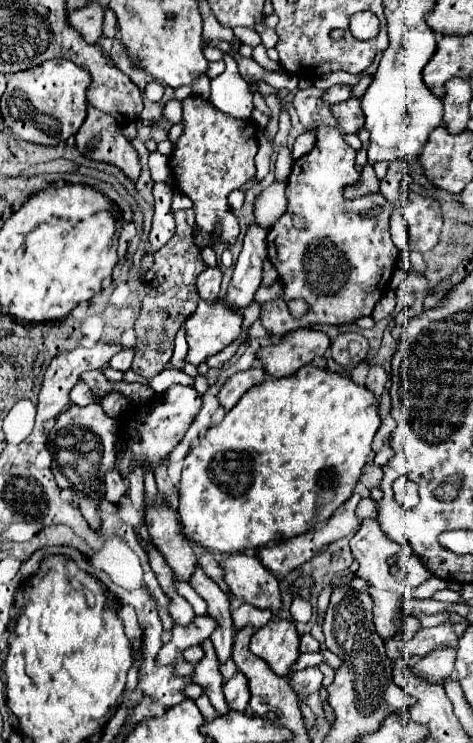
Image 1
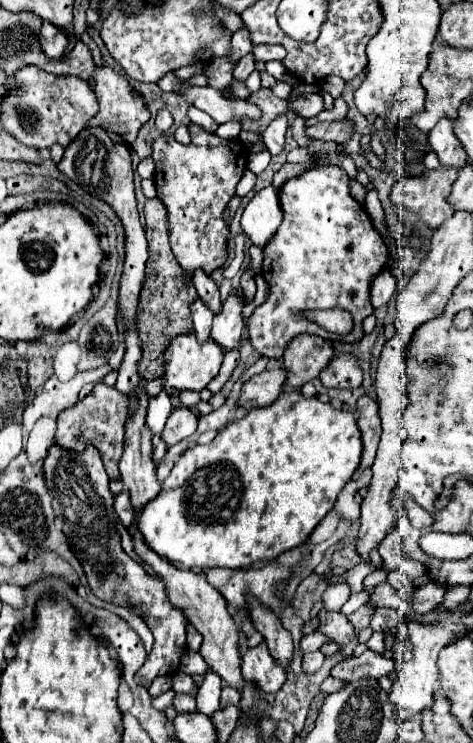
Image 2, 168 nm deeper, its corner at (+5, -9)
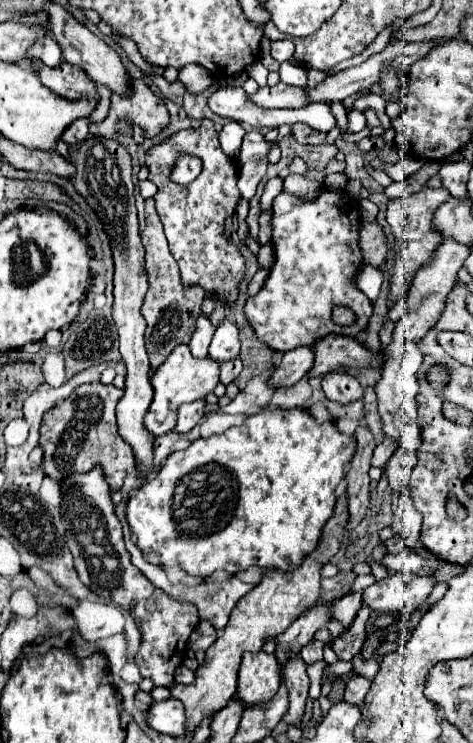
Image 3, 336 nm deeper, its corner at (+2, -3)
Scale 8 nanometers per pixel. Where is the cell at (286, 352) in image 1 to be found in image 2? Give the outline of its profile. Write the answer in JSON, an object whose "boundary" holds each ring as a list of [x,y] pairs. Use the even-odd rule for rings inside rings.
{"boundary":[[[299,335],[295,337],[281,359],[283,367],[287,369],[287,391],[299,389],[303,383],[319,377],[319,373],[329,365],[333,359],[333,347],[329,341],[315,337],[315,335]]]}

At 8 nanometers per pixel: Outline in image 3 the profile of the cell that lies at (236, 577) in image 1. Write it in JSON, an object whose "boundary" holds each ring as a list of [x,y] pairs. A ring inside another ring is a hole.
{"boundary":[[[290,653],[290,657],[286,659],[286,663],[282,667],[282,675],[284,675],[284,683],[288,687],[288,699],[290,699],[290,707],[284,715],[284,721],[288,725],[294,725],[304,715],[306,701],[308,701],[308,687],[310,687],[306,663],[302,661],[302,657],[298,653]]]}

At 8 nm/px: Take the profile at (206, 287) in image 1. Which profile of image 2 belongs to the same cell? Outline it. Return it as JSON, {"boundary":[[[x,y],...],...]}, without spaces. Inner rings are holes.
{"boundary":[[[197,299],[191,305],[191,313],[193,313],[193,323],[195,323],[195,337],[199,343],[205,343],[209,339],[209,333],[211,333],[213,313],[205,307],[205,303],[201,299]]]}

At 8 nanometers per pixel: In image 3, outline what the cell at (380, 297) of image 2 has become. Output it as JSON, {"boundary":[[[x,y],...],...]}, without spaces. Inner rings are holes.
{"boundary":[[[364,265],[358,273],[358,289],[370,299],[370,301],[376,301],[378,299],[378,293],[380,293],[380,285],[382,285],[382,279],[384,279],[384,273],[378,269],[378,267],[372,267],[372,265]]]}

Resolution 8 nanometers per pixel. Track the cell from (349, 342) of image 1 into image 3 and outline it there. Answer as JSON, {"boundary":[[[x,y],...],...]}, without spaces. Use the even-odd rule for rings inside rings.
{"boundary":[[[332,371],[322,377],[322,389],[330,401],[348,403],[362,397],[362,385],[356,377],[340,371]]]}

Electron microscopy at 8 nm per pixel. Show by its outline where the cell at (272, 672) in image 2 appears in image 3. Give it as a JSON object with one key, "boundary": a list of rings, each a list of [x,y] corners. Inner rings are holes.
{"boundary":[[[266,651],[244,653],[238,671],[238,697],[246,705],[270,701],[280,687],[280,665],[276,655]]]}

